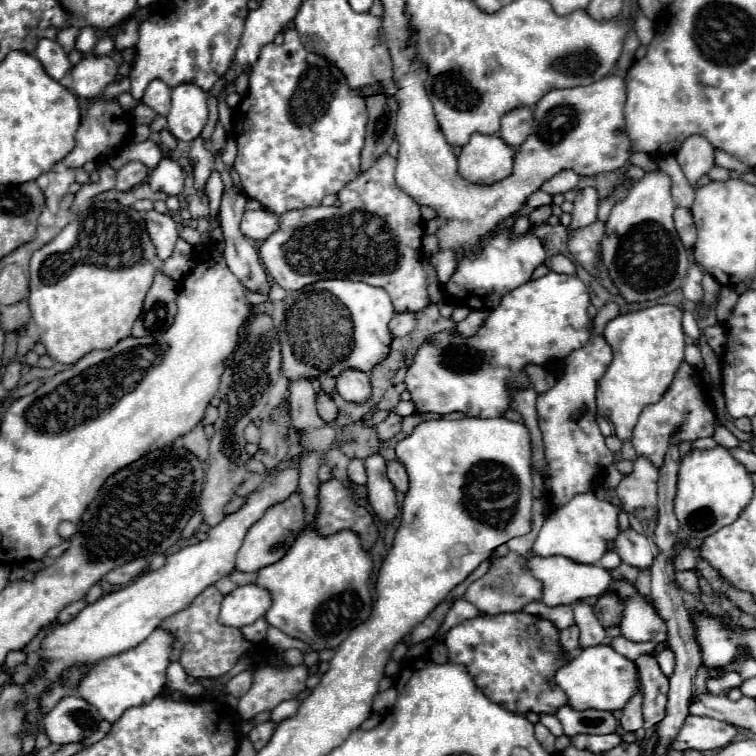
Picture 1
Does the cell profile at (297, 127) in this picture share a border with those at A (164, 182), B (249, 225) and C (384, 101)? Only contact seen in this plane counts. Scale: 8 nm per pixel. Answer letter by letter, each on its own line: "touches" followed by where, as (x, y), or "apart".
A: apart
B: touches (271, 210)
C: touches (365, 132)

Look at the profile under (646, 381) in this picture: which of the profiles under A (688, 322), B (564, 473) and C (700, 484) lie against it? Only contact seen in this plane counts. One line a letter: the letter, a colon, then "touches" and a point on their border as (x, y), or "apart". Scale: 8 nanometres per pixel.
A: touches (681, 324)
B: touches (604, 372)
C: apart

